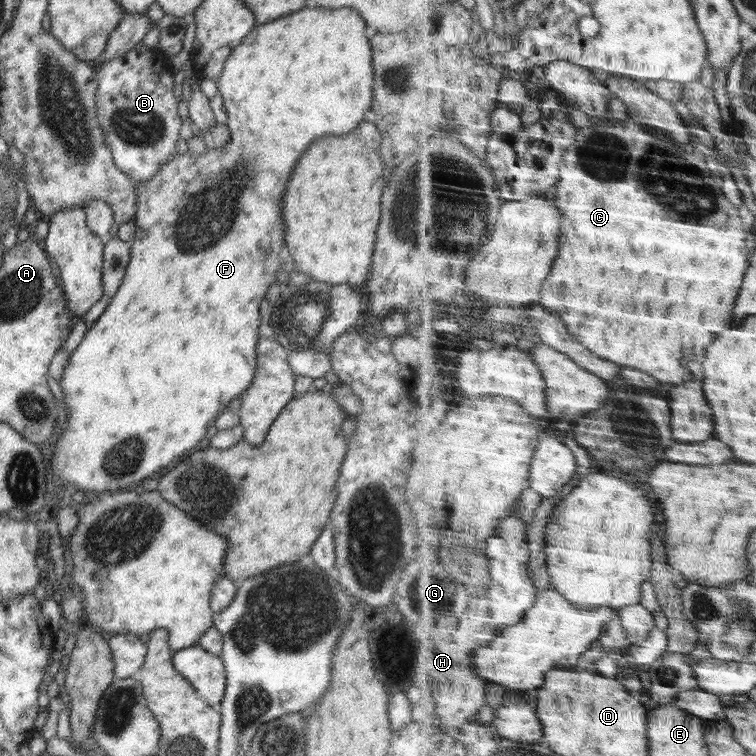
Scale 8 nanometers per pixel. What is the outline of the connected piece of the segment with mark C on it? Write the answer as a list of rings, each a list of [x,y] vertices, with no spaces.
[[[622,122],[620,126],[612,125],[612,134],[598,133],[598,130],[595,129],[595,125],[591,127],[582,127],[578,131],[576,142],[566,153],[564,162],[561,164],[560,180],[557,182],[552,193],[555,196],[555,203],[562,211],[562,214],[564,214],[564,216],[562,216],[562,252],[560,252],[560,256],[556,259],[554,272],[550,274],[548,279],[546,279],[541,299],[538,301],[539,304],[545,306],[550,312],[556,313],[560,319],[564,320],[568,329],[571,330],[572,336],[576,337],[582,345],[586,346],[586,342],[588,342],[587,348],[591,352],[594,352],[594,354],[600,357],[606,358],[608,361],[614,363],[618,362],[618,364],[622,364],[623,366],[636,366],[636,368],[640,368],[640,370],[644,370],[644,372],[649,372],[652,376],[658,378],[658,380],[661,380],[664,383],[669,383],[673,386],[686,384],[686,382],[692,382],[692,380],[704,380],[704,366],[702,366],[702,364],[704,364],[704,360],[706,360],[706,352],[708,352],[708,348],[716,342],[716,338],[720,338],[724,332],[732,330],[736,325],[735,308],[737,307],[737,302],[741,295],[741,288],[745,283],[747,272],[751,267],[751,258],[748,259],[748,252],[746,251],[746,244],[748,244],[746,240],[748,240],[748,236],[746,229],[744,228],[740,207],[732,204],[728,200],[724,189],[720,184],[718,184],[718,178],[716,178],[716,175],[713,174],[709,167],[707,156],[703,153],[700,154],[696,151],[693,152],[693,150],[688,146],[684,146],[674,140],[666,142],[666,140],[656,138],[654,134],[650,134],[648,130],[645,130],[642,126],[638,126],[638,124],[634,124],[634,122],[628,122],[628,128],[626,128],[626,124],[624,124],[624,122]]]

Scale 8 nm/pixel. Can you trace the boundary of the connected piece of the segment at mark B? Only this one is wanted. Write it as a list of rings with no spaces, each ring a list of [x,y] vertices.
[[[142,41],[138,42],[133,49],[130,49],[124,56],[113,58],[112,60],[105,61],[100,67],[99,81],[97,84],[97,93],[95,98],[95,105],[98,116],[98,125],[102,127],[106,144],[111,150],[111,155],[114,164],[133,182],[150,180],[159,170],[163,164],[166,164],[175,154],[177,154],[177,142],[180,140],[180,129],[182,126],[182,119],[178,116],[177,111],[177,97],[173,93],[173,71],[168,65],[168,56],[166,56],[161,50],[151,49],[143,44]]]

